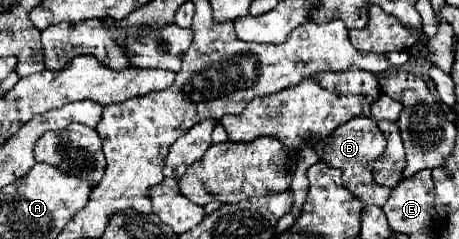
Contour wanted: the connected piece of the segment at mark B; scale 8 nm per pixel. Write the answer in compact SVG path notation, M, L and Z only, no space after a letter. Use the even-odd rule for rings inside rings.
M355 117L349 123L339 125L327 139L313 145L313 149L319 153L319 159L331 167L337 167L343 171L343 185L363 201L363 205L379 205L387 201L387 195L391 193L389 187L377 185L373 181L373 159L377 159L383 153L383 147L387 141L383 139L383 133L379 131L377 123L369 117Z

